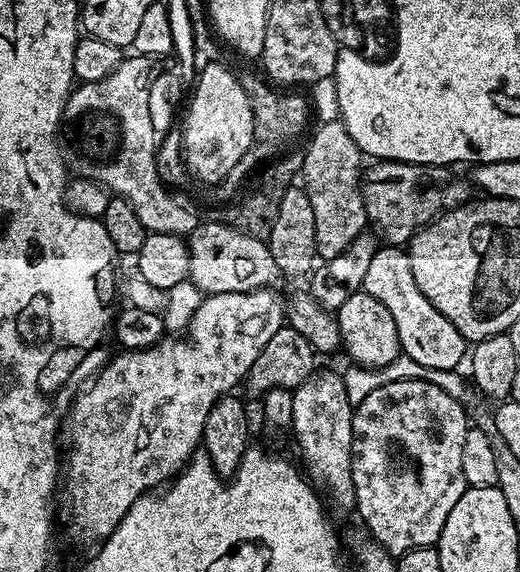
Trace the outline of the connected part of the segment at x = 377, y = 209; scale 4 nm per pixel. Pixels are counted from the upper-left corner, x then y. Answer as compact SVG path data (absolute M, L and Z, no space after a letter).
M376 161L373 167L363 172L362 190L364 192L364 208L368 214L371 230L385 244L394 247L404 247L411 243L412 238L423 227L428 226L435 219L445 215L447 211L458 209L464 203L471 203L474 199L474 187L467 178L455 179L449 168L435 163L394 163L391 161Z

